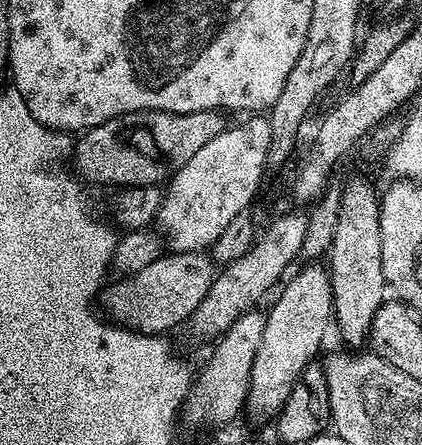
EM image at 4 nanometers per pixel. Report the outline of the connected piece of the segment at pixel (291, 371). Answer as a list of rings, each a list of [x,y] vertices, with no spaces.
[[[306,264],[290,283],[287,281],[281,287],[282,295],[266,314],[264,336],[260,348],[256,348],[256,360],[252,360],[252,380],[246,397],[248,410],[258,418],[273,419],[282,411],[306,365],[319,357],[318,349],[326,338],[326,329],[331,329],[334,293],[329,273],[318,266],[321,265]]]

